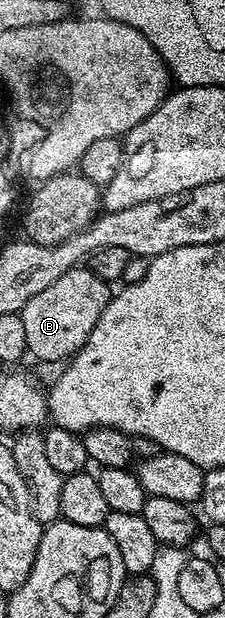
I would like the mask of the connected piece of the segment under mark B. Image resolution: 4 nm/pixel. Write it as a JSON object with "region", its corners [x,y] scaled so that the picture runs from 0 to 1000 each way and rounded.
{"region":[[[342,430],[276,443],[258,456],[222,456],[204,469],[151,476],[151,482],[133,482],[133,489],[116,489],[116,495],[84,503],[102,532],[116,534],[120,568],[160,574],[164,584],[284,586],[333,576],[471,502],[489,484],[480,466],[484,455],[418,445],[404,432]]]}

